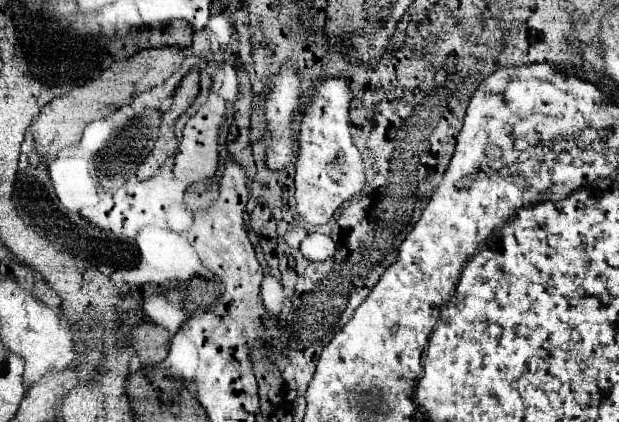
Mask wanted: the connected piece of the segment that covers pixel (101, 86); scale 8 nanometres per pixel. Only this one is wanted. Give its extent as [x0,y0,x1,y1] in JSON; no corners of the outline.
[30,47,184,163]

